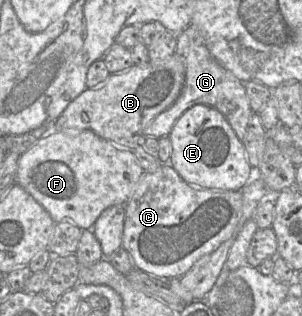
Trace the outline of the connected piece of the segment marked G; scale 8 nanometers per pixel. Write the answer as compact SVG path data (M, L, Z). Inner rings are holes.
M189 25L177 35L175 53L182 57L185 63L184 86L174 103L158 114L147 126L145 137L160 139L164 136L169 136L174 124L187 109L196 104L204 104L221 112L228 120L237 137L241 141L244 140L247 126L253 113L246 94L245 84L211 55L201 32L196 26Z

